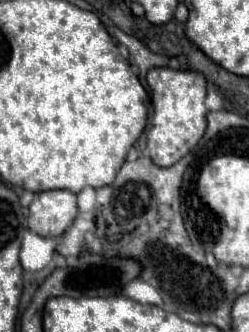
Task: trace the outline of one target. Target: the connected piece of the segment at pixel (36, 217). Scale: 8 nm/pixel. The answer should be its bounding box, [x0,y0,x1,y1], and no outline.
[28,190,78,238]

